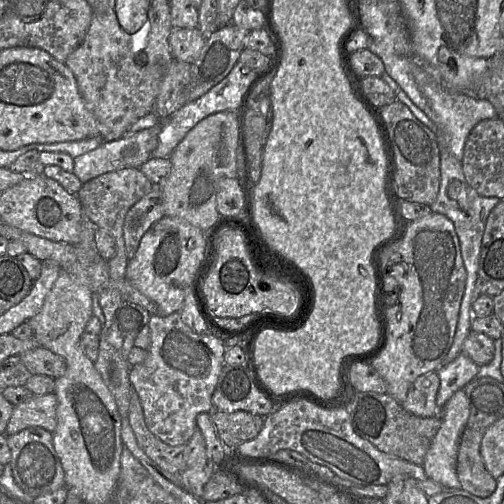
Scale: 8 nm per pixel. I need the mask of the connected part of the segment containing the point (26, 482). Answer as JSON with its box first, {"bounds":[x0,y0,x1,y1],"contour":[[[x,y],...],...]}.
{"bounds":[7,427,65,498],"contour":[[[29,427],[14,435],[7,437],[8,446],[11,451],[10,466],[13,477],[18,486],[33,498],[54,492],[65,487],[65,474],[61,461],[53,447],[53,434],[40,427]]]}

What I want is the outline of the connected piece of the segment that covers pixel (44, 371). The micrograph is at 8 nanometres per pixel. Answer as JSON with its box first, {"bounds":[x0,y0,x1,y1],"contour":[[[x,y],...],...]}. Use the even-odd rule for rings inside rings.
{"bounds":[19,347,66,379],"contour":[[[43,347],[25,351],[19,356],[33,375],[47,375],[56,379],[66,371],[64,359]]]}

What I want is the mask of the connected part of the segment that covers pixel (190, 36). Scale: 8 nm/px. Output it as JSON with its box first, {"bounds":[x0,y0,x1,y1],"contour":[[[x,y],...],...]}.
{"bounds":[168,28,206,63],"contour":[[[172,28],[168,41],[173,59],[193,63],[206,38],[198,28]]]}

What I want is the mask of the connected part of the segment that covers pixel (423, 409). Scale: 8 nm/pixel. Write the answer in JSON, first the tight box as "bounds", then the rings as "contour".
{"bounds":[402,371,440,418],"contour":[[[436,371],[419,376],[410,386],[402,408],[417,417],[431,418],[438,416],[436,396],[440,380]]]}

